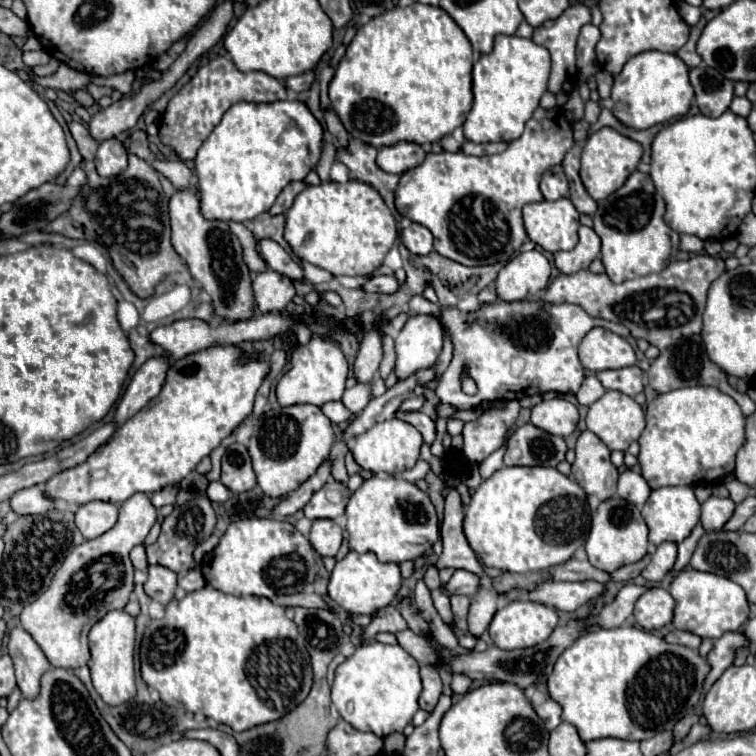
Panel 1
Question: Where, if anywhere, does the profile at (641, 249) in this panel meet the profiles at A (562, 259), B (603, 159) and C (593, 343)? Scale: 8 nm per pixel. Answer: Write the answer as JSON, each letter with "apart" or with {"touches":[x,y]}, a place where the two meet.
{"A":{"touches":[599,238]},"B":{"touches":[619,187]},"C":"apart"}

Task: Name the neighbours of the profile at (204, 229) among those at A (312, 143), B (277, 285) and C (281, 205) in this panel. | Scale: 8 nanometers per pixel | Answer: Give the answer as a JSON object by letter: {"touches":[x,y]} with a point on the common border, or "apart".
{"A":{"touches":[204,216]},"B":{"touches":[252,292]},"C":"apart"}

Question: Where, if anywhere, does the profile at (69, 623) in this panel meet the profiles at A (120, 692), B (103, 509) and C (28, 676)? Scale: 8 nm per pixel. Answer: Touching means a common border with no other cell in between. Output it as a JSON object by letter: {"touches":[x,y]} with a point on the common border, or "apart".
{"A":{"touches":[92,626]},"B":{"touches":[109,529]},"C":{"touches":[36,642]}}

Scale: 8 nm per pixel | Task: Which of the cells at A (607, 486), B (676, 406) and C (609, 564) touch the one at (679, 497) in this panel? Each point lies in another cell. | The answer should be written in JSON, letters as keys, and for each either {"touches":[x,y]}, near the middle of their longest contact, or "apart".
{"A":"apart","B":{"touches":[673,485]},"C":{"touches":[647,527]}}

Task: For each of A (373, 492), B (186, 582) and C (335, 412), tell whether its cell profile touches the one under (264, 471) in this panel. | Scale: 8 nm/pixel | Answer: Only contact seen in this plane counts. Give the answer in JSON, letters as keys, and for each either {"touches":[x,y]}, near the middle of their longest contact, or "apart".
{"A":"apart","B":"apart","C":{"touches":[325,415]}}

